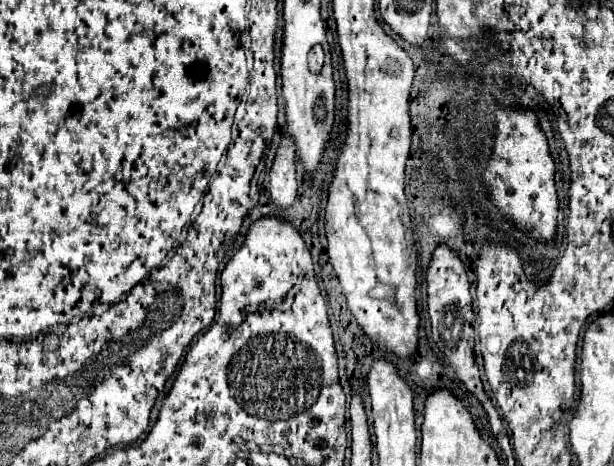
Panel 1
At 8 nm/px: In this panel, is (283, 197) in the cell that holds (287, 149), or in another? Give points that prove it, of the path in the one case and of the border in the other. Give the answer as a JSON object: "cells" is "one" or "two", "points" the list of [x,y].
{"cells":"one","points":[[281,182]]}

